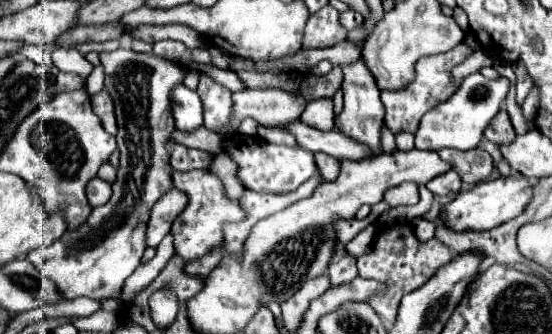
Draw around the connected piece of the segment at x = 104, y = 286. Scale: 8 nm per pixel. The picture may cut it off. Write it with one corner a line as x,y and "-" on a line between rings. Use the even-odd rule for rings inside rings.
115,49
99,53
101,67
105,71
105,91
111,95
115,103
117,117
117,145
121,151
121,167
117,171
117,181
113,183
113,197
109,203
91,211
89,219
73,231
65,231
55,243
49,247
37,247
29,253
29,261
57,285
61,299
71,301
77,297
121,297
121,289
125,279
139,267
141,255
145,251
145,221
149,219
151,207
173,187
171,185
171,165
167,143
171,141
171,133
175,129
173,117
169,113
169,89
173,85
183,83
183,69
167,61
163,57
149,57
145,53
135,53
131,49

